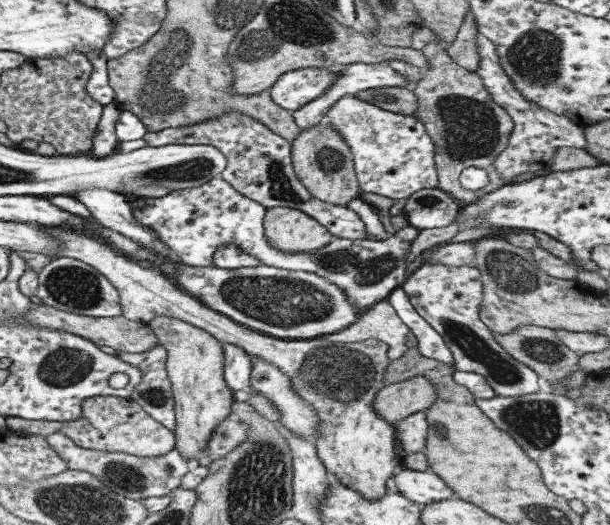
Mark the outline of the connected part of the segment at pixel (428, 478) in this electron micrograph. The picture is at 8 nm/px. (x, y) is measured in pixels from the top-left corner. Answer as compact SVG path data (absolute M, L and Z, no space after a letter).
M400 466L391 479L401 494L417 504L427 504L431 501L458 498L452 489L448 489L438 475L430 473L430 469L419 472Z

